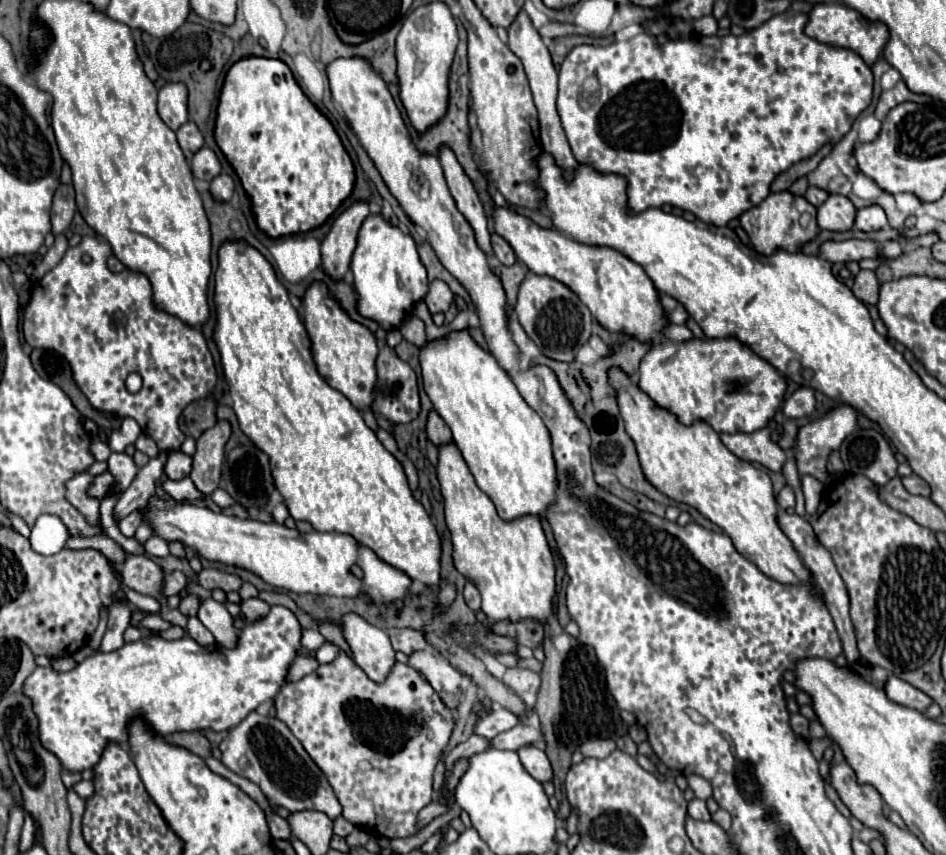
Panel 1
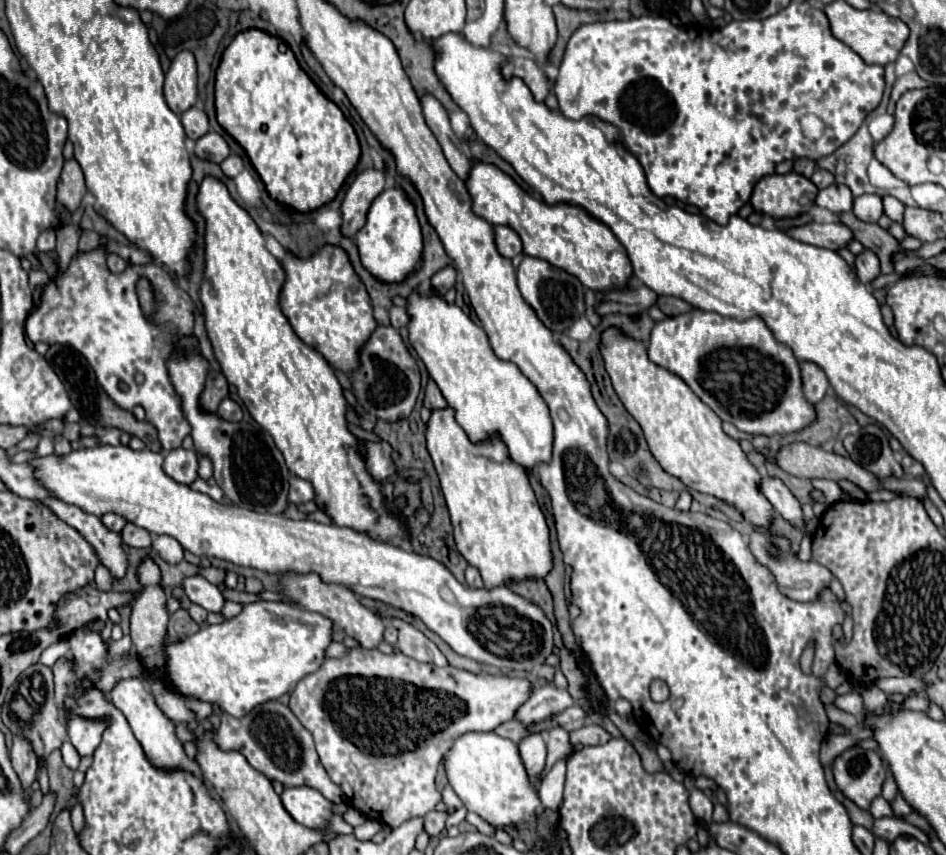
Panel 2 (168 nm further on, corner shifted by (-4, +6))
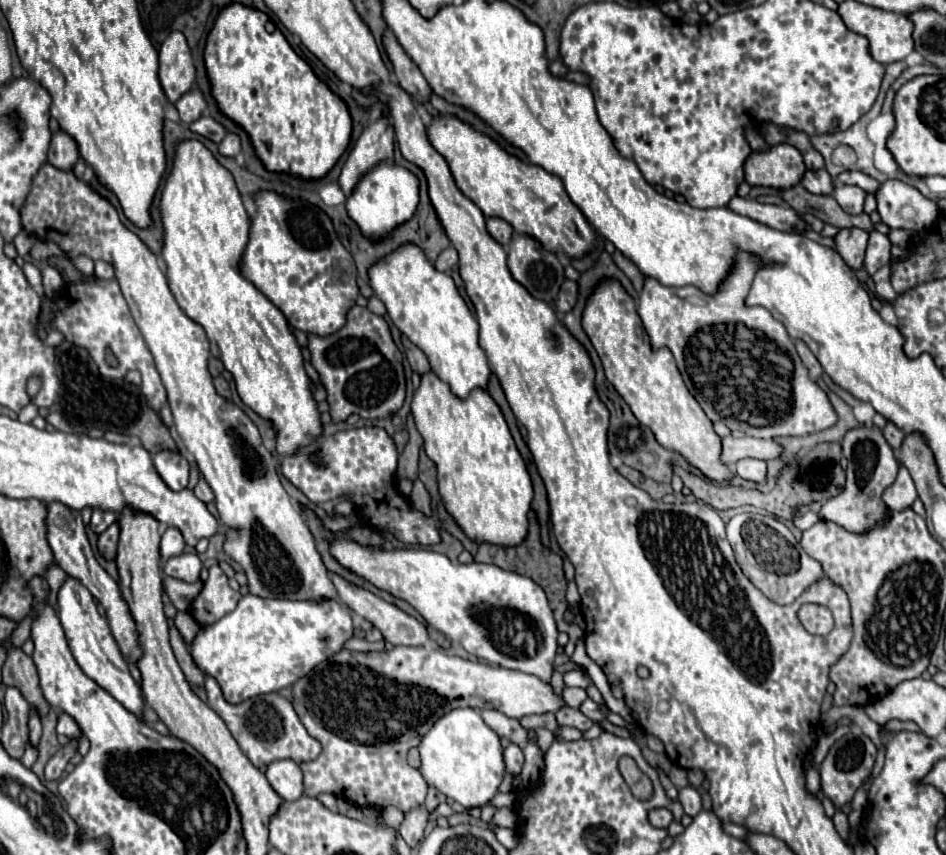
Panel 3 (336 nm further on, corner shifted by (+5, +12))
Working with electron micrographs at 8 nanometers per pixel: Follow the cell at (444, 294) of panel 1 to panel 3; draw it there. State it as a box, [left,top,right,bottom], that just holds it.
[435,246,459,272]

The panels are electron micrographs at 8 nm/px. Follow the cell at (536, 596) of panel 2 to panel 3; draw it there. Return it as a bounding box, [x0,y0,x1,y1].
[475,510,567,624]

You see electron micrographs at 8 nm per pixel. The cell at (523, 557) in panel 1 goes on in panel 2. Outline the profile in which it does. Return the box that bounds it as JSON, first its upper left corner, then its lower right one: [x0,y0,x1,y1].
[426,408,552,590]

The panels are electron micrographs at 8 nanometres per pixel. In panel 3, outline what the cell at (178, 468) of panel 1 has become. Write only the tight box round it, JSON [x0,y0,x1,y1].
[153,450,189,490]

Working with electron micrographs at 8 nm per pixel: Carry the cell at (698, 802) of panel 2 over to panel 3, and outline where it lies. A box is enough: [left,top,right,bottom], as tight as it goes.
[679,786,701,816]

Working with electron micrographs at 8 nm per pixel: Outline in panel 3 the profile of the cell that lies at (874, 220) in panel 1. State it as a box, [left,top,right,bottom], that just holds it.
[833,186,865,214]

